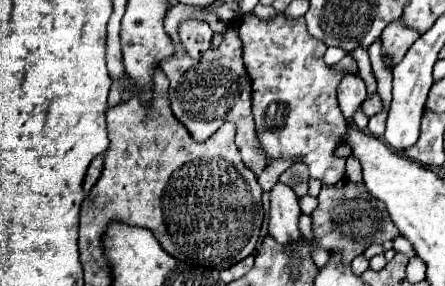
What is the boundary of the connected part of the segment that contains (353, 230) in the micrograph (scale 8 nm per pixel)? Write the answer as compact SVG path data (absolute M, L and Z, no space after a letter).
M338 182L334 186L322 186L318 196L318 208L312 212L312 226L316 234L316 244L328 252L342 252L344 262L352 262L356 256L364 254L370 244L384 244L400 236L392 218L384 210L384 202L376 202L366 190L366 186L356 186L354 182Z

